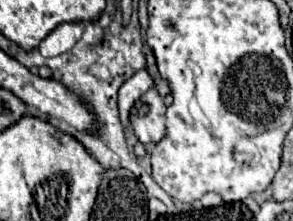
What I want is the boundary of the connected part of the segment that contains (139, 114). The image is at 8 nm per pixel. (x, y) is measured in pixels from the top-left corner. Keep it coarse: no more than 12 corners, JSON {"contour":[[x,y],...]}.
{"contour":[[150,88],[130,122],[142,144],[164,138],[166,106]]}

